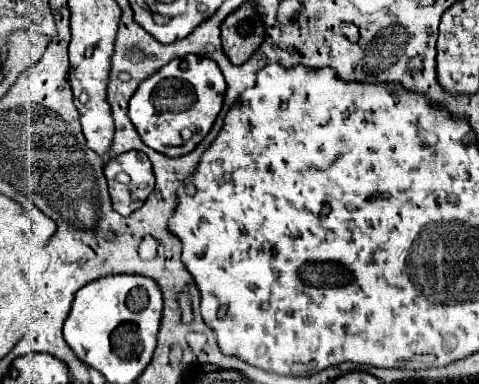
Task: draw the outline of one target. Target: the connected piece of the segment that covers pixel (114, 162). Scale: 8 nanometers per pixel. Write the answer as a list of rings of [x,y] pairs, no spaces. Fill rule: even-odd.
[[[129,151],[129,153],[123,153],[111,159],[103,167],[103,173],[109,183],[109,195],[113,201],[113,209],[123,217],[139,209],[155,187],[155,175],[151,169],[151,161],[141,151]],[[121,173],[125,173],[129,181],[121,181],[119,179]]]

